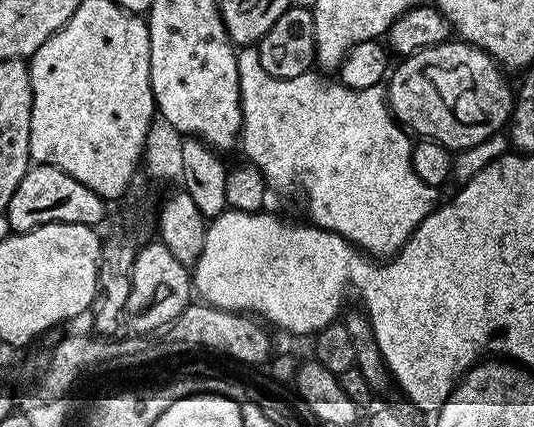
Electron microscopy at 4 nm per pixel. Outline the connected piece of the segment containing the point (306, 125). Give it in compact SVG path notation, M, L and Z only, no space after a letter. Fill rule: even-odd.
M243 47L238 50L237 75L239 76L239 94L241 95L241 111L243 112L243 131L241 134L241 150L250 164L256 165L263 173L263 179L272 190L280 189L283 193L291 193L295 185L303 189L307 196L307 213L312 222L318 225L320 229L327 229L330 233L336 233L350 241L352 245L363 250L364 253L376 259L390 259L398 253L403 244L415 234L415 229L437 208L435 201L436 186L425 183L417 179L417 171L413 171L411 162L412 138L408 130L404 129L398 121L395 120L395 114L391 112L389 104L389 93L383 85L374 85L364 89L348 89L342 83L335 85L326 85L320 74L310 71L298 75L296 78L274 78L261 67L258 48Z

